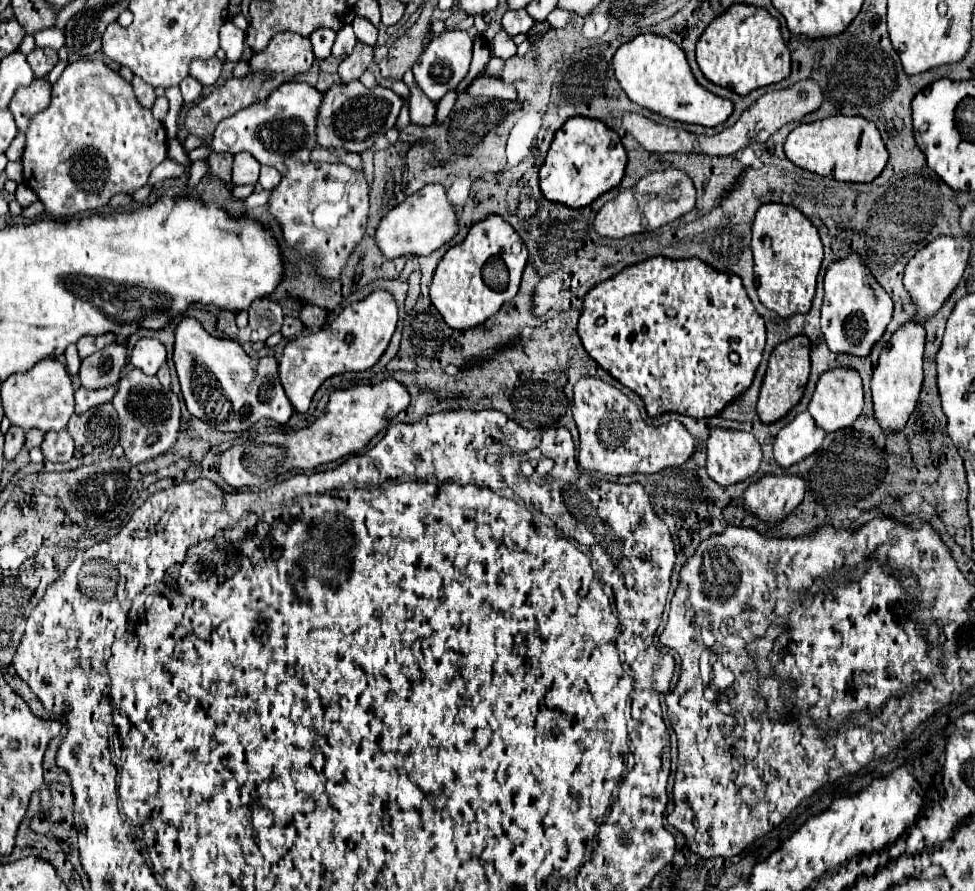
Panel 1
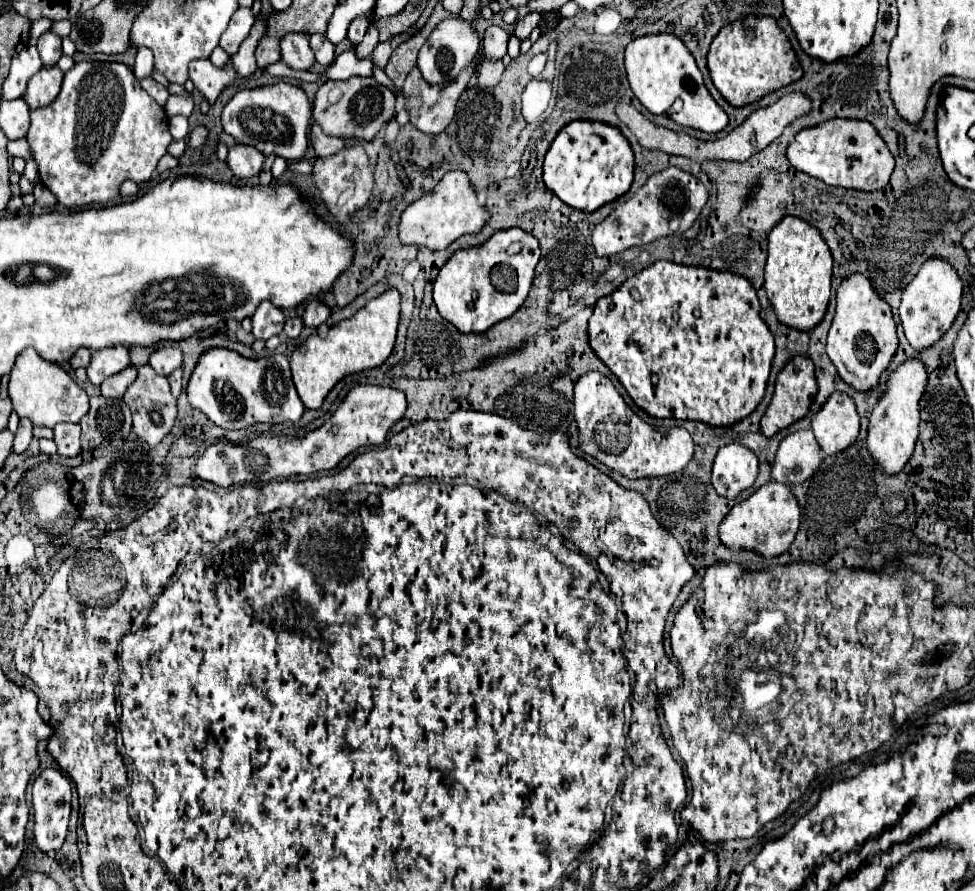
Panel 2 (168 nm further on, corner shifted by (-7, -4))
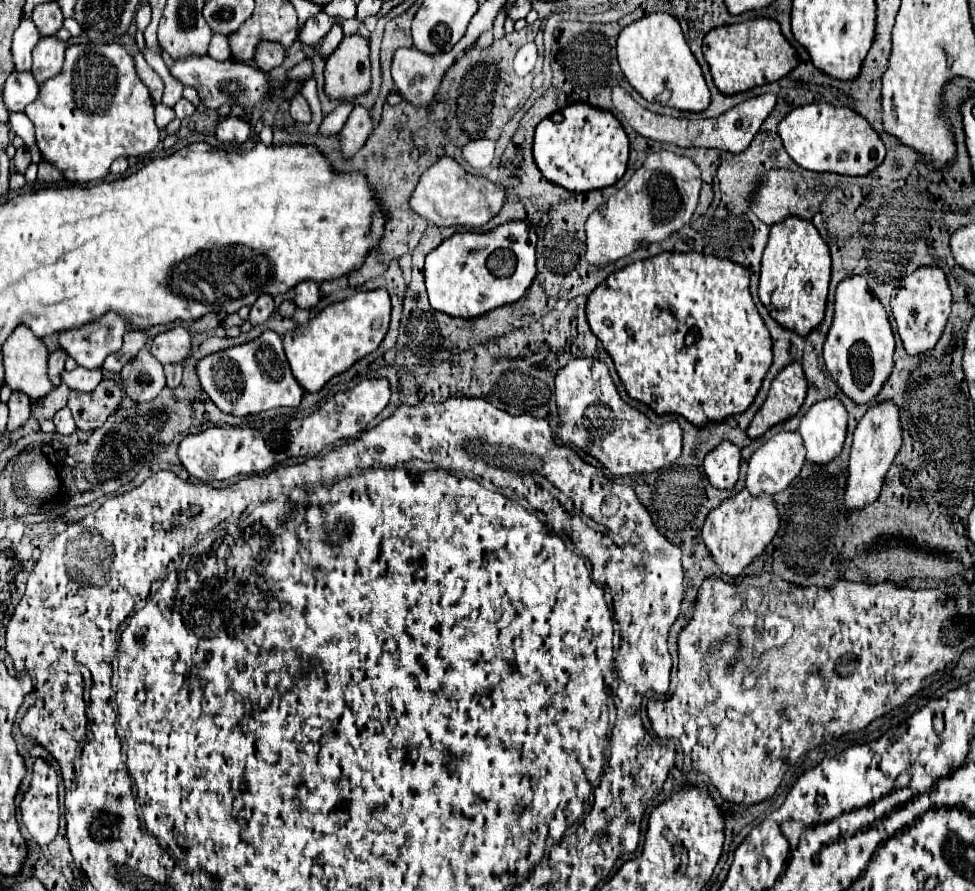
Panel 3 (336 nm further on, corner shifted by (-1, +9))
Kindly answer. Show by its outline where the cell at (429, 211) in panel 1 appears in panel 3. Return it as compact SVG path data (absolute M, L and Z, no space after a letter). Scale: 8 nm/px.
M442 157L420 177L420 183L410 199L410 205L420 217L426 217L438 227L448 225L482 227L500 213L506 199L504 195L506 195L504 185L492 183L482 175L470 175L452 157Z

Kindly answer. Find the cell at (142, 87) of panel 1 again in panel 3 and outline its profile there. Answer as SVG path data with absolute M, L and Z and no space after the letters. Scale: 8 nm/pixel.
M138 53L138 55L134 57L134 63L136 63L136 71L138 71L140 79L144 81L144 85L146 85L148 91L150 91L152 101L158 105L160 99L162 99L162 91L164 91L164 83L162 83L162 79L160 79L158 73L146 63L146 59L142 57L142 53Z

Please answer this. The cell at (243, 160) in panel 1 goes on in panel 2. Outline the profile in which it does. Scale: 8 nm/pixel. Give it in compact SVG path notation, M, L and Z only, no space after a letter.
M232 146L228 150L228 166L236 178L258 176L264 156L252 146Z

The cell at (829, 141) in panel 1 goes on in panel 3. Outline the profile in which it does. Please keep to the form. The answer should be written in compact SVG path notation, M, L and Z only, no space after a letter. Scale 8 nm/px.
M808 103L802 107L794 107L794 111L790 111L778 123L778 135L788 155L800 167L820 173L828 171L862 177L876 169L886 155L884 143L862 115L852 109L834 107L828 103Z

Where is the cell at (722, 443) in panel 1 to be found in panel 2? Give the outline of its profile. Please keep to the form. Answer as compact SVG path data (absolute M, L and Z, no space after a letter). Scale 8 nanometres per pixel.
M726 444L718 450L714 466L712 466L712 486L716 488L716 492L724 498L736 498L742 490L750 488L758 476L758 460L756 454L740 444Z

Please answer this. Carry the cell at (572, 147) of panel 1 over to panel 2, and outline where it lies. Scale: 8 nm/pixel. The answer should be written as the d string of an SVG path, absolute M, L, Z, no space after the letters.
M576 120L558 132L546 160L544 184L570 208L592 212L628 192L634 172L634 154L624 134L604 122Z

